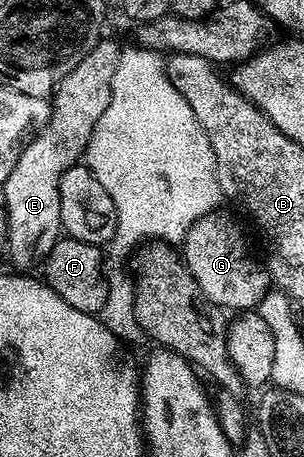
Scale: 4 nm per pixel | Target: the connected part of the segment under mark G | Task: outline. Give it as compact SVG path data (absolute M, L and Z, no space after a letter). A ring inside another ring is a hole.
M210 213L199 217L185 235L183 258L199 289L215 306L233 313L256 308L271 285L268 272L260 262L249 259L249 247L241 227L229 215Z

